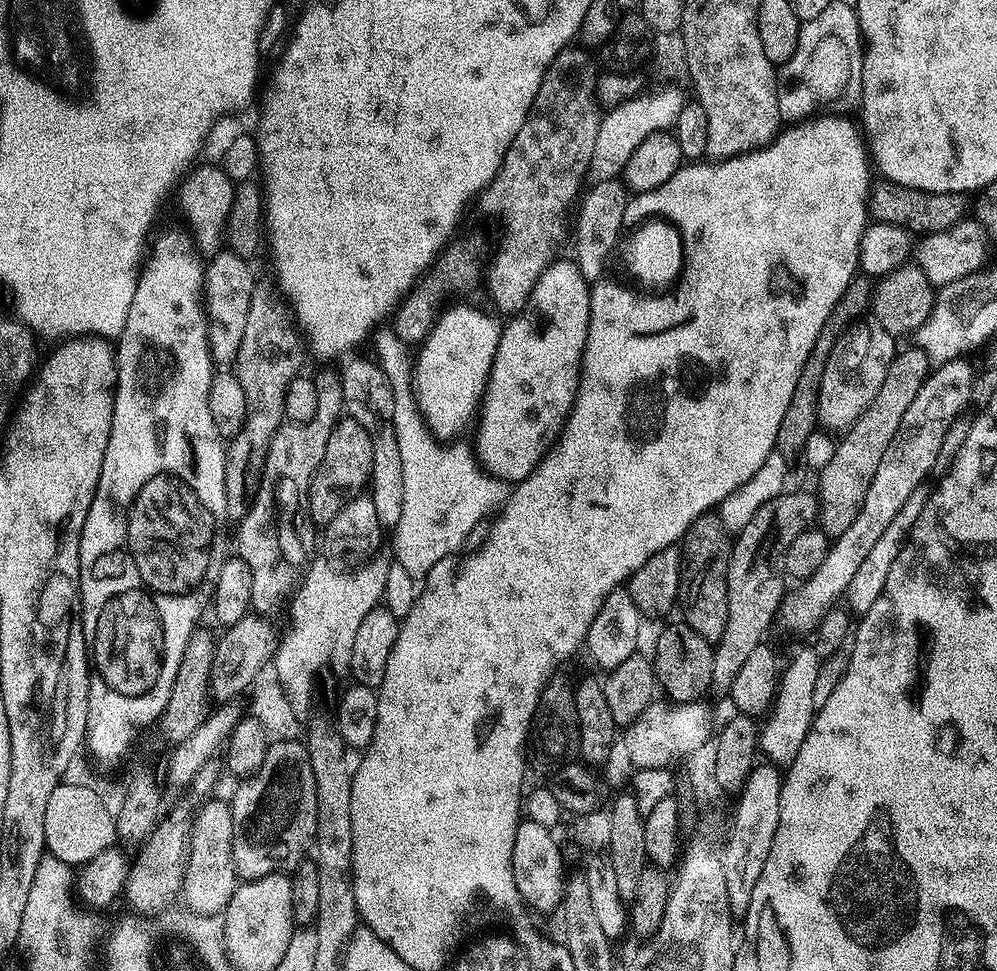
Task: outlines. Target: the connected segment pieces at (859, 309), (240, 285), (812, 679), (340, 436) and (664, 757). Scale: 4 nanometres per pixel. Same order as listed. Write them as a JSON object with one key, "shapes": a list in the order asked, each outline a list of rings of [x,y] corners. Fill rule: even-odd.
{"shapes":[[[[863,274],[853,276],[846,286],[842,298],[830,310],[830,318],[826,318],[826,326],[822,326],[822,334],[818,334],[818,342],[814,342],[814,350],[810,350],[810,358],[806,358],[806,366],[802,366],[802,374],[798,374],[798,386],[794,386],[794,398],[790,398],[790,406],[786,406],[786,414],[782,414],[782,426],[778,426],[778,438],[775,451],[781,452],[789,462],[795,461],[804,451],[806,442],[818,428],[818,390],[822,386],[822,374],[826,370],[826,362],[830,362],[830,354],[836,341],[861,319],[860,316],[869,311],[872,303],[873,281]]],[[[227,250],[217,252],[207,261],[202,305],[208,323],[208,353],[217,365],[231,365],[238,354],[238,346],[242,346],[242,334],[246,334],[246,314],[250,314],[250,298],[254,287],[252,267],[249,261]]],[[[804,646],[793,656],[790,664],[787,663],[783,667],[775,702],[761,725],[760,752],[767,763],[787,766],[794,762],[794,758],[798,758],[798,750],[802,750],[802,742],[806,742],[806,734],[809,733],[816,714],[814,691],[821,661],[822,659],[810,646]]],[[[337,419],[330,430],[330,442],[326,442],[326,454],[308,487],[308,514],[311,523],[326,526],[354,497],[369,487],[372,478],[372,436],[361,426],[359,420]]],[[[653,702],[637,720],[623,729],[622,748],[624,744],[635,769],[665,768],[675,757],[682,758],[686,753],[694,753],[713,739],[714,728],[712,732],[712,716],[708,713],[707,703],[660,703]]]]}

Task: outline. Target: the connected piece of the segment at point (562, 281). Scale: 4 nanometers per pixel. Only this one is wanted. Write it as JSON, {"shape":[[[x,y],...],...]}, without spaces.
{"shape":[[[553,259],[547,270],[534,282],[527,302],[528,309],[513,315],[509,319],[512,321],[501,327],[498,350],[484,387],[484,397],[480,399],[478,419],[474,424],[474,455],[480,467],[497,480],[519,482],[538,467],[541,458],[556,443],[560,429],[568,421],[580,385],[580,359],[586,346],[592,289],[575,259],[560,259]]]}

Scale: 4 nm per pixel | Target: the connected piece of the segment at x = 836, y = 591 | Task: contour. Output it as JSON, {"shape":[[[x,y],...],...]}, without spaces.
{"shape":[[[967,359],[951,360],[945,364],[933,367],[928,376],[922,382],[922,390],[918,390],[914,402],[910,402],[910,407],[906,409],[906,414],[902,414],[902,422],[898,422],[898,434],[890,438],[890,446],[886,446],[886,454],[882,454],[882,462],[878,462],[878,471],[874,474],[874,479],[870,482],[870,490],[866,490],[866,498],[862,498],[860,503],[860,513],[854,522],[841,536],[835,537],[831,541],[826,558],[814,574],[806,581],[797,583],[796,588],[787,593],[780,604],[778,613],[778,624],[781,624],[788,632],[807,632],[812,634],[823,620],[823,616],[838,604],[838,601],[847,593],[851,580],[854,579],[854,573],[858,571],[858,566],[866,562],[866,557],[870,555],[870,550],[878,543],[878,538],[882,538],[883,532],[898,518],[902,506],[913,499],[920,488],[920,483],[927,476],[933,475],[933,468],[937,461],[938,452],[942,447],[942,440],[946,436],[946,430],[958,416],[969,406],[968,399],[972,396],[972,368],[968,365]]]}

